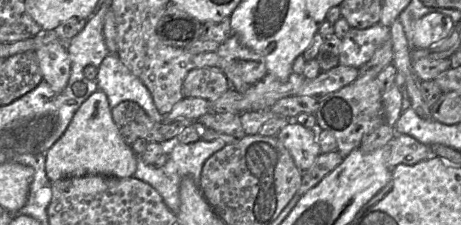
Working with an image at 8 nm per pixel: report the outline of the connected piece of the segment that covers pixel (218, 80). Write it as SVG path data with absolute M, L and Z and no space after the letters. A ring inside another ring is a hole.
M216 67L192 69L188 72L182 84L184 98L202 98L207 101L216 99L229 89L229 80Z

